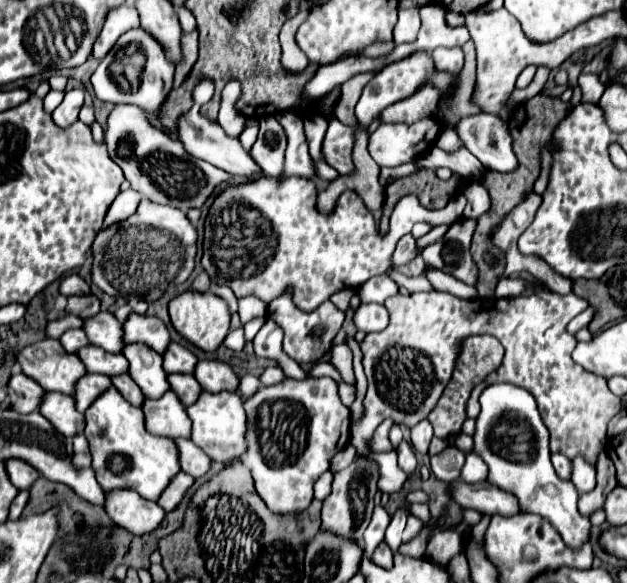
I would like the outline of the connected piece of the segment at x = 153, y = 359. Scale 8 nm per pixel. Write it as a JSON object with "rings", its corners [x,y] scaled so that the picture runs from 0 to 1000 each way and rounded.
{"rings":[[[201,590],[195,600],[201,617],[207,621],[207,645],[223,662],[233,683],[255,683],[271,659],[265,652],[265,638],[258,635],[258,611],[239,600],[233,590]]]}

